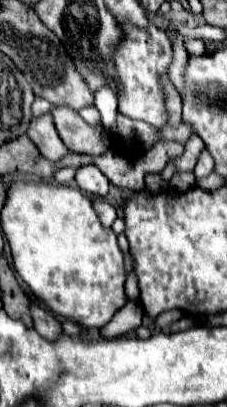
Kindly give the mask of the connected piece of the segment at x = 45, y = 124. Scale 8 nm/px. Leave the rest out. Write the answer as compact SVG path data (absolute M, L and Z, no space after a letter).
M51 113L35 119L31 123L27 135L37 145L39 153L43 153L43 157L47 157L49 161L59 161L59 159L63 159L65 155L71 153L63 145L63 141L59 139L59 135L55 131L55 125L53 125L53 119L51 119Z

